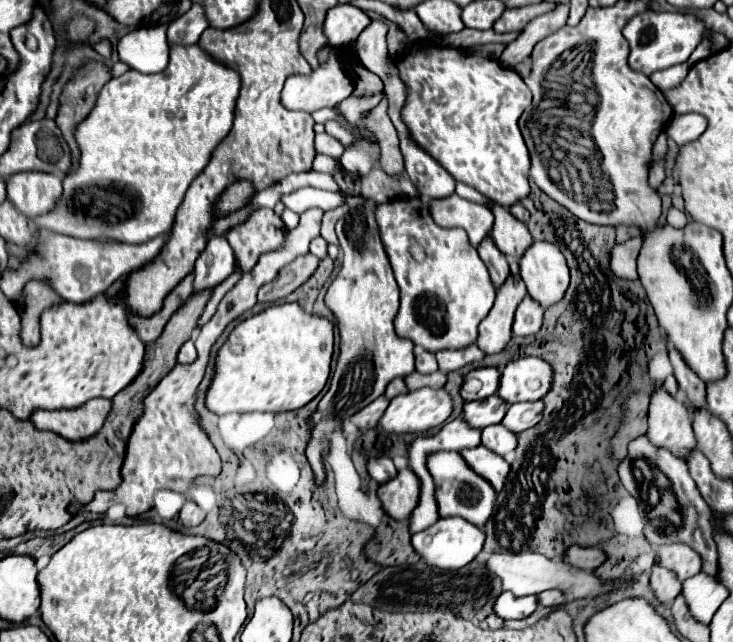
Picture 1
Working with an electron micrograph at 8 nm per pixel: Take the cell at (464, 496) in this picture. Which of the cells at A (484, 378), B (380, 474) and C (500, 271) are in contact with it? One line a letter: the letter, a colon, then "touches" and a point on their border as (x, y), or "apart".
A: apart
B: apart
C: apart

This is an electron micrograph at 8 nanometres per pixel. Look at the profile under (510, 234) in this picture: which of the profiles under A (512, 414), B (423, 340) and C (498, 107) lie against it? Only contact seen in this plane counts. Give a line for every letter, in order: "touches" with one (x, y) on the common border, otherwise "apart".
A: apart
B: apart
C: touches (501, 205)

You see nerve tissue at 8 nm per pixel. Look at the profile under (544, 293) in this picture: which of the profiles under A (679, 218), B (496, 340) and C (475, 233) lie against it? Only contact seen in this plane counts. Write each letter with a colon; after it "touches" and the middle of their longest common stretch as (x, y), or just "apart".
A: apart
B: touches (524, 283)
C: apart

